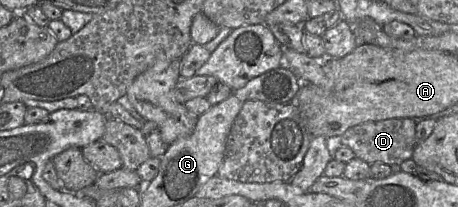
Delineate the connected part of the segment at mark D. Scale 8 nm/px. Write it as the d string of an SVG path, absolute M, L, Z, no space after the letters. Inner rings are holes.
M413 118L368 121L349 128L341 135L326 139L331 144L332 149L347 146L354 152L357 158L369 164L382 162L392 167L399 167L403 161L412 157L417 144L416 126L417 123Z

